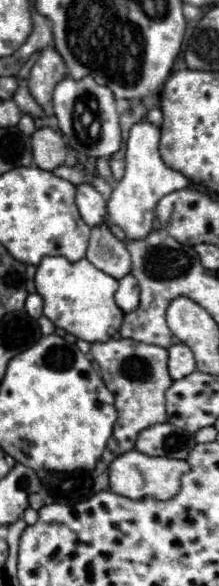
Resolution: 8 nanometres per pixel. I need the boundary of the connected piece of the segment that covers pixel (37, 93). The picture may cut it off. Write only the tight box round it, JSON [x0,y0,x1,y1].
[28,47,66,115]

